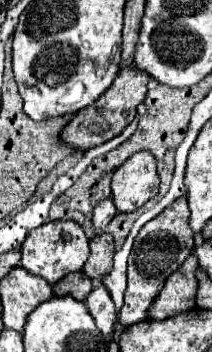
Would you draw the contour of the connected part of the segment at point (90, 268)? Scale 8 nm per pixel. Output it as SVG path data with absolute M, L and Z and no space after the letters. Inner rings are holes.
M107 233L91 239L91 255L83 267L83 273L95 281L101 281L113 269L113 237Z

